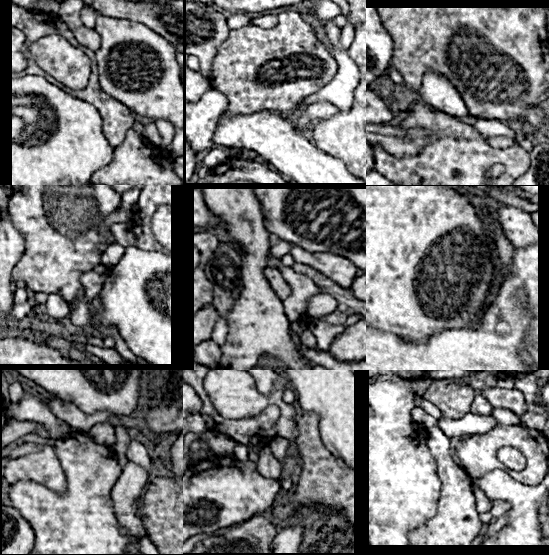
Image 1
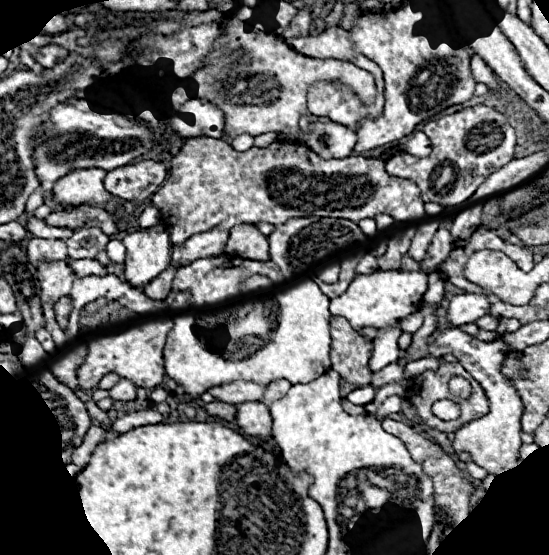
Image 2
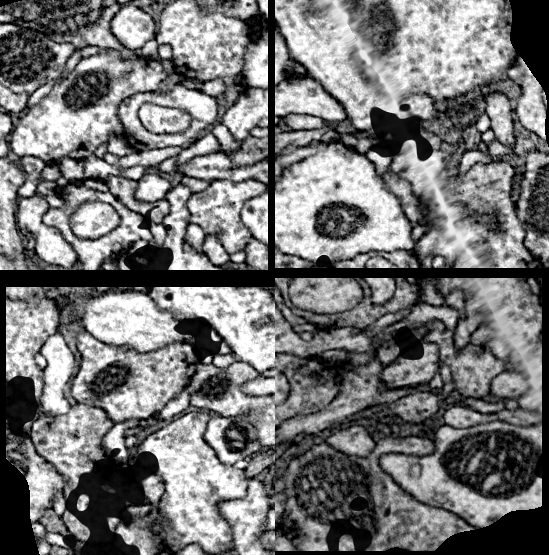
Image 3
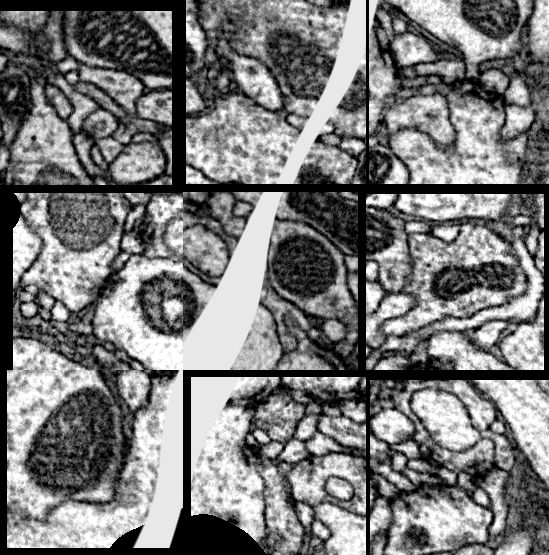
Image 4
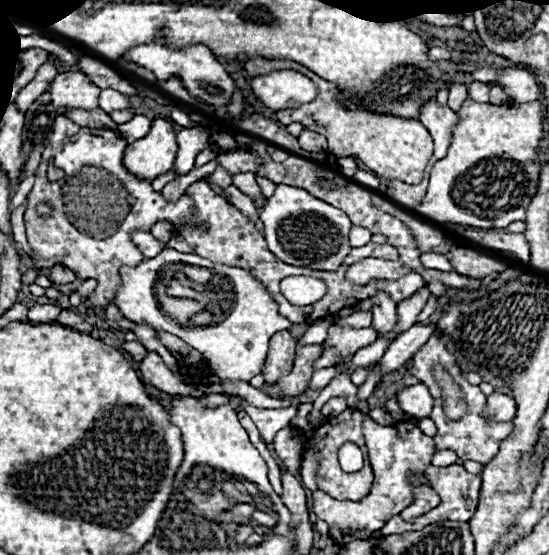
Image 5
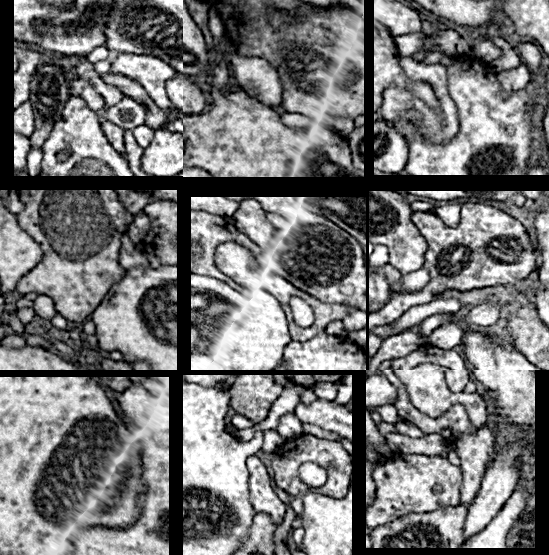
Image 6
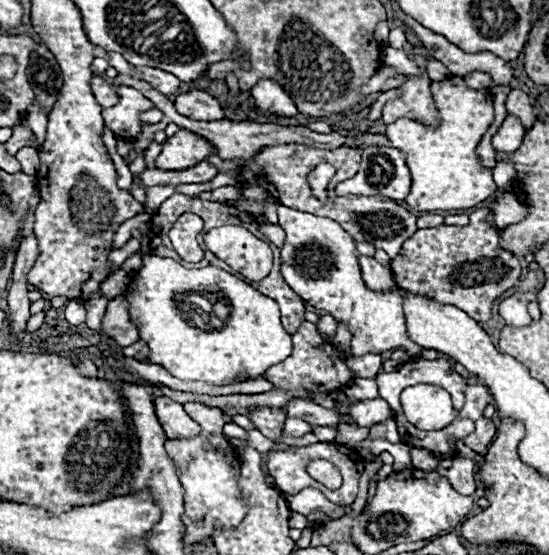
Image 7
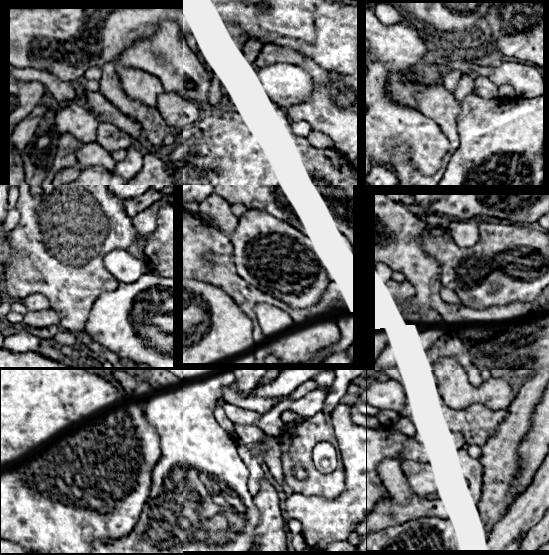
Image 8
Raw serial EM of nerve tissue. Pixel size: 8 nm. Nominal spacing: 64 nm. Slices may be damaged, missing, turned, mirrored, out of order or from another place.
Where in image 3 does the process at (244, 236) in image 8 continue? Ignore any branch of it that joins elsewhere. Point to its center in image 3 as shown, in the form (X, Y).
(249, 318)

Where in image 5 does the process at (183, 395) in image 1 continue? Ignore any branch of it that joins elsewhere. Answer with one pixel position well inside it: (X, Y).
(416, 400)

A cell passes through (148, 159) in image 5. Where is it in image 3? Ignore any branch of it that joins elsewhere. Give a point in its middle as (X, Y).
(417, 364)

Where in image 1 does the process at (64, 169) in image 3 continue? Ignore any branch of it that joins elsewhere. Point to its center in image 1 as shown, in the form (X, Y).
(224, 446)

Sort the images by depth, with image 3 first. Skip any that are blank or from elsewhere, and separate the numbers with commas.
3, 7, 1, 4, 6, 2, 8, 5

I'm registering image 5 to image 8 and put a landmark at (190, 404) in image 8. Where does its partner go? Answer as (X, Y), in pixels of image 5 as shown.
(211, 411)

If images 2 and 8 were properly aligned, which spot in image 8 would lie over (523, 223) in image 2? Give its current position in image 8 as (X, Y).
(498, 355)

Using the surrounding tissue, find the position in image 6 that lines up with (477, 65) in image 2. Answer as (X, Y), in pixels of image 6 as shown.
(546, 168)

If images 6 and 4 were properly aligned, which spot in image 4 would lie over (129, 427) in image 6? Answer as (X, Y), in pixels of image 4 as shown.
(122, 399)

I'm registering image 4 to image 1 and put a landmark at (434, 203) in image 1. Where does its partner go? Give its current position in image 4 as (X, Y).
(59, 371)

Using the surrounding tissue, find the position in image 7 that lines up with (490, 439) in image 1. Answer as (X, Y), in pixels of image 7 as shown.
(306, 457)

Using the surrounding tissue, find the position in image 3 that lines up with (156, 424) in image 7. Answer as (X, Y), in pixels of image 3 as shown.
(338, 95)

